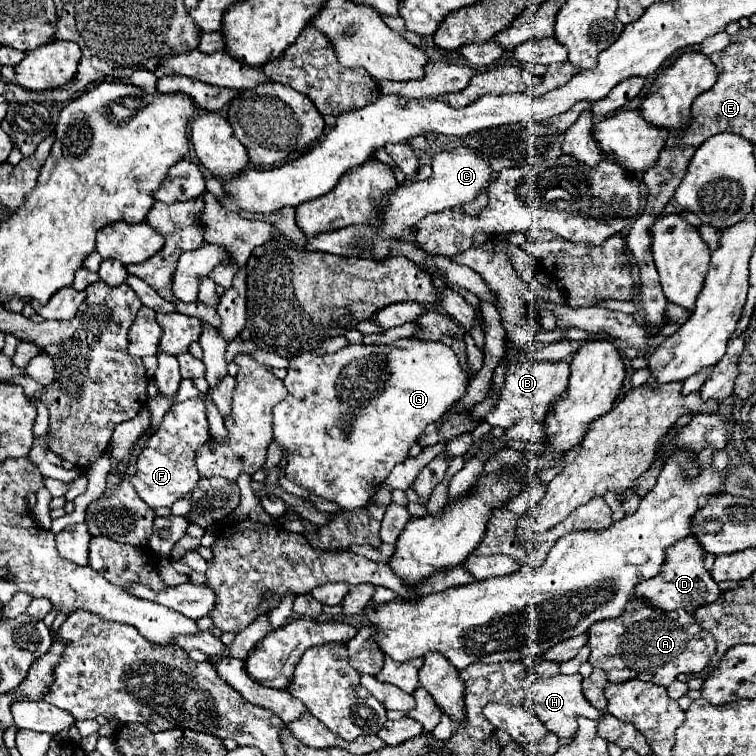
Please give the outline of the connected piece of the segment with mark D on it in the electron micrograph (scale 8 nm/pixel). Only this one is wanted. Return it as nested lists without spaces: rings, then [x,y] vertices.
[[[688,536],[686,540],[674,544],[674,548],[666,552],[666,564],[662,566],[662,572],[650,580],[640,582],[636,588],[636,596],[648,598],[652,606],[662,610],[682,608],[686,612],[696,612],[700,606],[714,602],[720,596],[720,588],[704,570],[704,548],[696,540],[696,536]]]

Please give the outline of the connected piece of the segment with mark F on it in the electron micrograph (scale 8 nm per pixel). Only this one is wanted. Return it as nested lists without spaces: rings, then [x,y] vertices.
[[[186,400],[168,410],[158,430],[150,436],[148,446],[136,464],[136,474],[130,478],[136,494],[150,506],[172,506],[178,498],[192,492],[200,480],[196,468],[196,452],[212,440],[206,418],[206,400]]]

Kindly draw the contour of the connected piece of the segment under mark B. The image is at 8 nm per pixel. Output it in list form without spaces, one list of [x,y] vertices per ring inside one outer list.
[[[514,360],[508,364],[506,382],[500,392],[500,400],[484,420],[490,426],[500,426],[500,428],[512,428],[514,424],[518,424],[524,418],[534,418],[536,422],[542,422],[548,416],[550,408],[566,392],[568,378],[570,378],[570,364],[568,362]]]

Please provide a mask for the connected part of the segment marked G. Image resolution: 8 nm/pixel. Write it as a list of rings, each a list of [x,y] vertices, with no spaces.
[[[406,338],[406,340],[394,340],[388,344],[348,344],[346,348],[334,352],[334,354],[300,354],[296,358],[290,360],[288,364],[288,374],[284,378],[284,386],[288,390],[288,396],[274,406],[274,440],[278,442],[278,446],[282,448],[282,454],[288,460],[288,466],[284,470],[286,478],[296,482],[300,488],[308,490],[314,496],[320,496],[324,500],[330,500],[334,504],[338,504],[344,510],[358,510],[358,508],[366,508],[370,498],[376,492],[376,486],[380,486],[386,476],[392,472],[392,468],[400,462],[404,462],[408,458],[410,446],[418,442],[418,438],[422,436],[422,432],[426,430],[428,424],[438,422],[454,402],[458,402],[460,398],[466,396],[470,378],[466,374],[466,370],[462,368],[458,356],[454,354],[454,350],[442,342],[432,342],[432,340],[420,340],[420,338]]]

